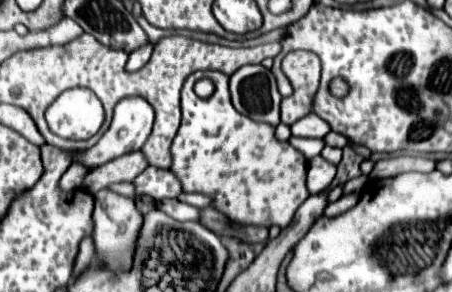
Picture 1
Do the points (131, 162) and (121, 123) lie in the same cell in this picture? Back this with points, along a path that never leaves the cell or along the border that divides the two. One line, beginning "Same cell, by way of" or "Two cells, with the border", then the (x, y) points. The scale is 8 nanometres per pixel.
Two cells, with the border (90, 168), (99, 167), (101, 164), (107, 163), (108, 161), (115, 159), (116, 157), (121, 157), (126, 153), (131, 153), (140, 150)

